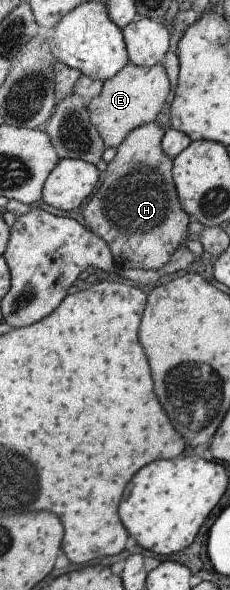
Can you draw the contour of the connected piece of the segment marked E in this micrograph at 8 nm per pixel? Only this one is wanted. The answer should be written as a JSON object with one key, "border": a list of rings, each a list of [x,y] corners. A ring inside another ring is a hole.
{"border":[[[128,61],[117,73],[102,82],[99,93],[87,101],[86,110],[105,148],[116,148],[130,131],[155,121],[169,93],[169,80],[161,63],[139,67]]]}

